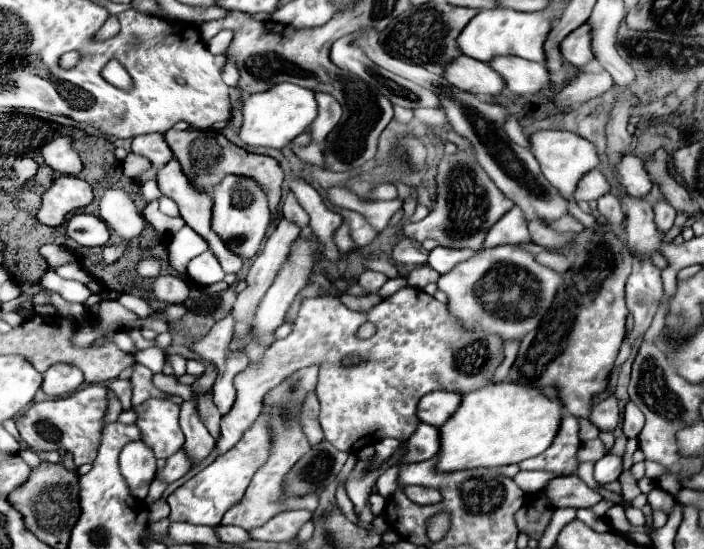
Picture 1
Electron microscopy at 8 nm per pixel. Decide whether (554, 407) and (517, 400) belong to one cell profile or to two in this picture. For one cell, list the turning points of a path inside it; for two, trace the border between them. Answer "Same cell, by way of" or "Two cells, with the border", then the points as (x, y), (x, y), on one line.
Same cell, by way of (535, 404)

